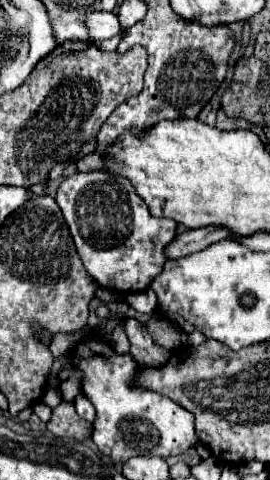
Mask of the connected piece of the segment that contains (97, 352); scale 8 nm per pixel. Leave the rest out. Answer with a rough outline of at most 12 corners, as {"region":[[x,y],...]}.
{"region":[[112,344],[74,348],[112,462],[178,456],[194,416],[132,386],[140,366]]}

